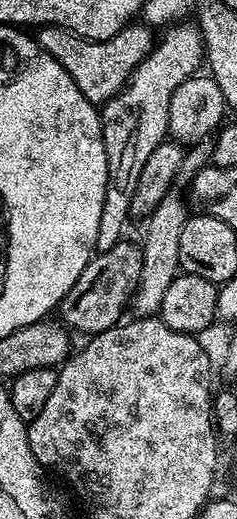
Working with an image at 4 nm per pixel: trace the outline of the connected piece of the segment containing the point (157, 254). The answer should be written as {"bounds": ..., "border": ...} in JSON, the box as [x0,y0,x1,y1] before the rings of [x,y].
{"bounds":[130,192,190,320],"border":[[[169,192],[162,196],[158,208],[143,223],[144,242],[140,246],[142,252],[142,276],[136,285],[136,293],[130,299],[130,310],[133,315],[141,319],[148,320],[159,315],[162,296],[166,296],[166,288],[176,279],[176,275],[181,273],[180,253],[178,244],[182,240],[182,228],[186,228],[186,220],[190,217],[189,203],[176,195],[176,192]]]}

